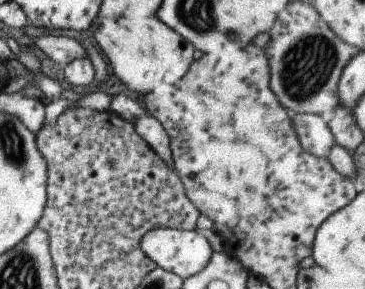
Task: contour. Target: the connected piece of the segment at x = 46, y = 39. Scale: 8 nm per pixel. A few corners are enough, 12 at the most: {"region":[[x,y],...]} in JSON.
{"region":[[46,34],[32,43],[61,67],[88,58],[75,39]]}

